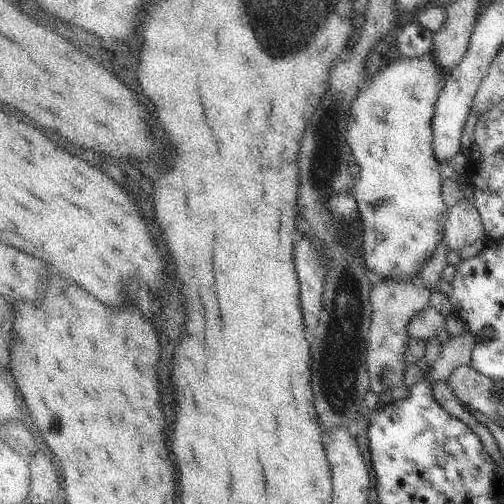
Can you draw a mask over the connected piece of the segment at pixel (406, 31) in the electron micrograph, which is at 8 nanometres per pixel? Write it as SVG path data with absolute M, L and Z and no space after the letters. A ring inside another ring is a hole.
M406 20L398 28L400 34L400 52L406 57L421 57L433 52L433 36L431 32L420 23L413 20Z

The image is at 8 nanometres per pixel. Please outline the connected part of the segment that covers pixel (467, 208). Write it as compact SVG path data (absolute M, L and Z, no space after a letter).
M460 199L448 211L444 225L444 243L447 250L459 251L468 248L476 241L486 240L486 227L475 203Z

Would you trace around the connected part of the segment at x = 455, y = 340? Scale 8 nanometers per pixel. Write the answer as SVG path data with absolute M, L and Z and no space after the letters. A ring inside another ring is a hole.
M468 331L461 335L448 335L447 340L441 345L438 358L430 370L430 380L434 385L436 380L447 381L455 368L462 365L470 365L471 352L478 342L488 339L489 331L482 332L476 337Z

